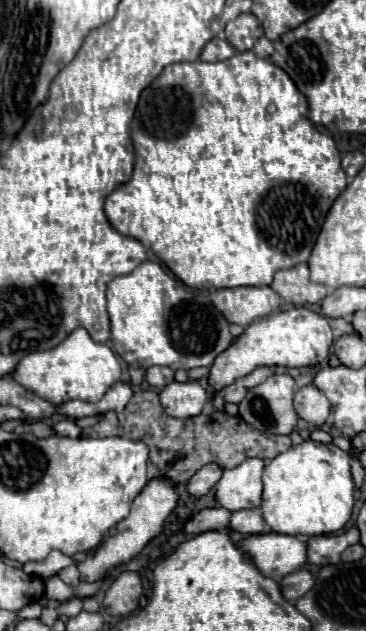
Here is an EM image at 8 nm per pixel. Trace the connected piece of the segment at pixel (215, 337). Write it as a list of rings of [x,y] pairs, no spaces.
[[[145,260],[131,274],[109,282],[107,310],[111,318],[111,344],[133,368],[167,366],[171,370],[191,370],[211,366],[215,356],[233,342],[229,322],[215,310],[207,292],[185,286],[153,260]]]

